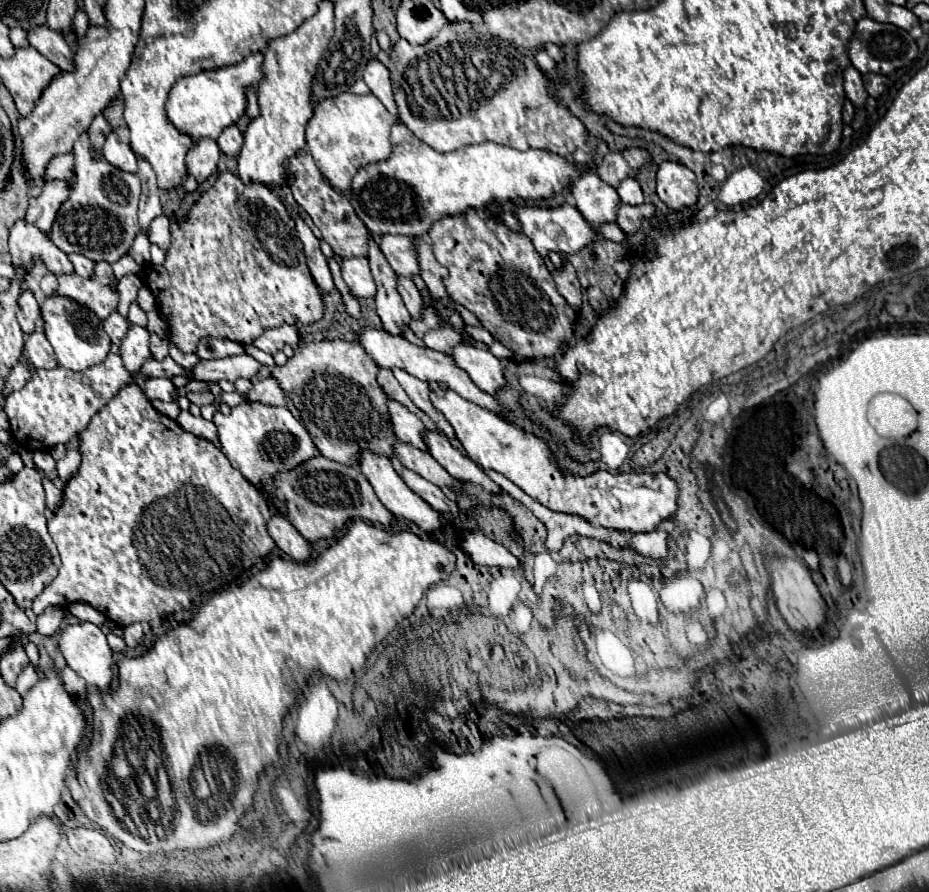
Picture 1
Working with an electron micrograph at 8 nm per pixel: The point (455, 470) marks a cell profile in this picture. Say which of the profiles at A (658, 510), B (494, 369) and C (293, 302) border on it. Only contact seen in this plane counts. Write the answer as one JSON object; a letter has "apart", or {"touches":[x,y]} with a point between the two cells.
{"A":{"touches":[476,463]},"B":"apart","C":"apart"}

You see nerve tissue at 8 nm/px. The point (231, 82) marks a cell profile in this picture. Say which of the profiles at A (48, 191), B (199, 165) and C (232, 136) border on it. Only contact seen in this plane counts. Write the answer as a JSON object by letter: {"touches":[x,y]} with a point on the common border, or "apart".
{"A":"apart","B":{"touches":[205,138]},"C":{"touches":[223,129]}}

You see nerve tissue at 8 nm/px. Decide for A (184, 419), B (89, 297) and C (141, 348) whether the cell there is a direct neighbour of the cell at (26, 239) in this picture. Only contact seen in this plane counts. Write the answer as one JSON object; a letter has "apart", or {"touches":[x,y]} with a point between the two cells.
{"A":"apart","B":{"touches":[65,273]},"C":"apart"}

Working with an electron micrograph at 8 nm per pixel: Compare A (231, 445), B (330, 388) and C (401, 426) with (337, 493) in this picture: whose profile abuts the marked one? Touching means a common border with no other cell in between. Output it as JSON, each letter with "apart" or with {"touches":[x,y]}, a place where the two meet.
{"A":{"touches":[286,470]},"B":{"touches":[336,460]},"C":"apart"}

